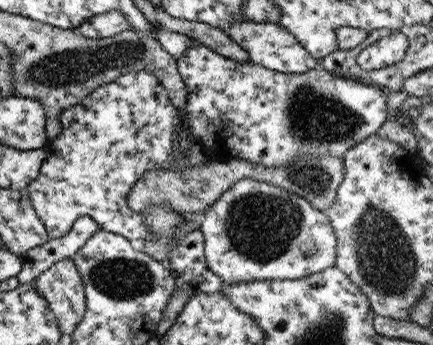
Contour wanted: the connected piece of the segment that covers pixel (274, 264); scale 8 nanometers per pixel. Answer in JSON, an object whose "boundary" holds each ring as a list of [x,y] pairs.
{"boundary":[[[250,178],[237,181],[205,210],[199,221],[208,268],[227,284],[255,280],[296,280],[333,267],[336,262],[337,237],[327,211],[321,211],[303,197],[263,181]]]}

